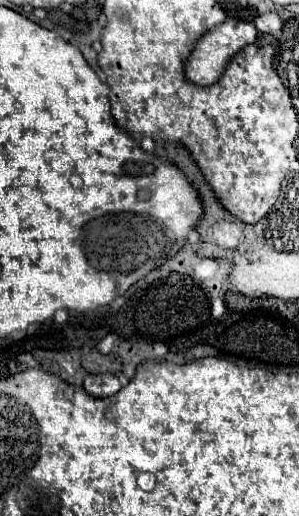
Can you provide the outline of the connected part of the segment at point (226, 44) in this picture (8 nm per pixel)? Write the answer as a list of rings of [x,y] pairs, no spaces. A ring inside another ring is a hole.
[[[227,19],[205,37],[205,45],[197,45],[195,53],[187,61],[187,77],[199,85],[217,81],[217,77],[221,77],[221,71],[225,69],[225,63],[239,49],[253,43],[255,37],[257,29],[251,23]]]

